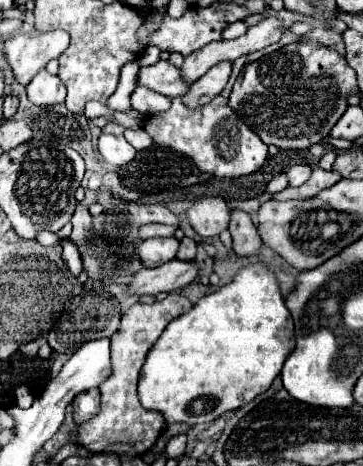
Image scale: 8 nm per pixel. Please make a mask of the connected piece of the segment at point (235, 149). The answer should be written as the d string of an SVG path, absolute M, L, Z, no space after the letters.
M221 95L197 111L189 111L183 105L183 99L175 97L171 109L145 119L145 131L157 145L171 147L191 157L201 171L213 173L215 177L241 177L255 173L267 159L267 145L233 113L227 99Z

